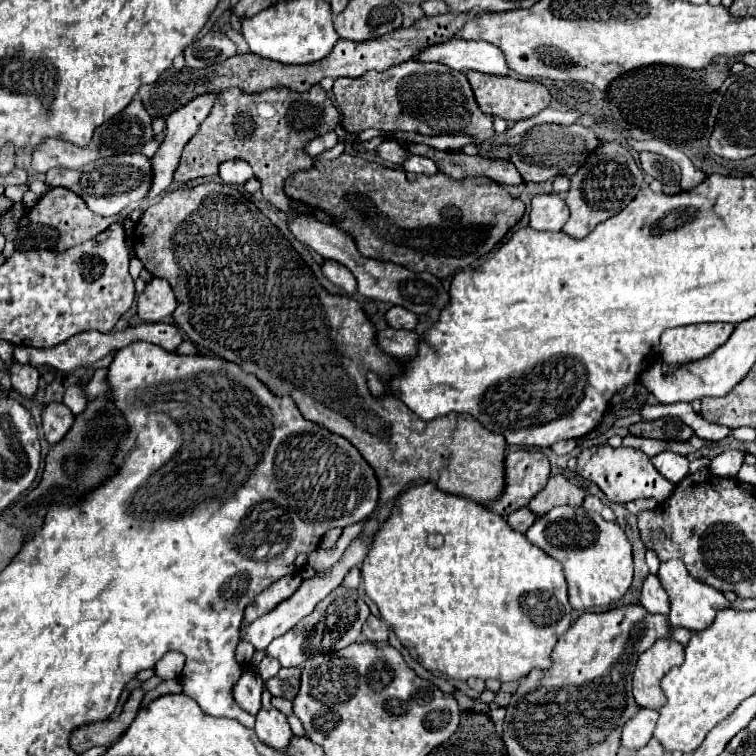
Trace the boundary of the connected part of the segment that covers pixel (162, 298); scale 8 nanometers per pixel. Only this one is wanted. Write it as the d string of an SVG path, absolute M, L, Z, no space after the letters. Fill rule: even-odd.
M152 278L152 282L146 284L144 292L138 296L138 316L140 316L140 320L160 322L166 316L172 316L174 310L176 310L176 298L174 298L172 286L164 278Z

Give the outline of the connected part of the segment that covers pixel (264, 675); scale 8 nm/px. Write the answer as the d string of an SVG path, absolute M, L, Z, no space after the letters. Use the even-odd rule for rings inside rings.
M264 658L262 664L258 664L258 670L260 670L260 678L264 682L268 682L270 678L276 676L276 672L280 670L280 664L274 660L274 658Z

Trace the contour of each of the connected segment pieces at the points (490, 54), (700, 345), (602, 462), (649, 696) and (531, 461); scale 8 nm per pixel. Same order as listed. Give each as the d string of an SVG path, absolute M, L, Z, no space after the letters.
M446 40L434 46L422 48L416 58L416 62L440 62L460 72L486 72L486 74L502 74L506 76L510 70L504 62L504 54L500 54L500 48L492 46L490 42L482 40Z
M692 324L670 328L662 334L660 356L666 364L688 364L702 360L720 348L734 332L734 324Z
M606 444L606 446L592 446L582 450L578 454L576 472L582 478L594 482L610 502L618 502L618 504L626 504L636 498L654 498L656 502L664 502L674 490L674 484L658 474L658 470L652 466L646 454L640 454L638 450L624 448L624 446L612 448Z
M658 640L644 654L640 654L634 666L632 686L634 698L642 708L658 710L664 706L666 698L660 690L660 680L672 666L678 666L682 660L684 646L674 640Z
M508 452L506 478L506 494L486 506L488 510L494 510L504 518L514 510L528 506L528 502L546 486L550 478L550 462L542 452Z

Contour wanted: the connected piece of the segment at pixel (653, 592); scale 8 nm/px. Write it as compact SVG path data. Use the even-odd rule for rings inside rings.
M648 576L642 586L642 606L652 614L670 614L670 598L666 590L660 586L660 580L656 576Z

